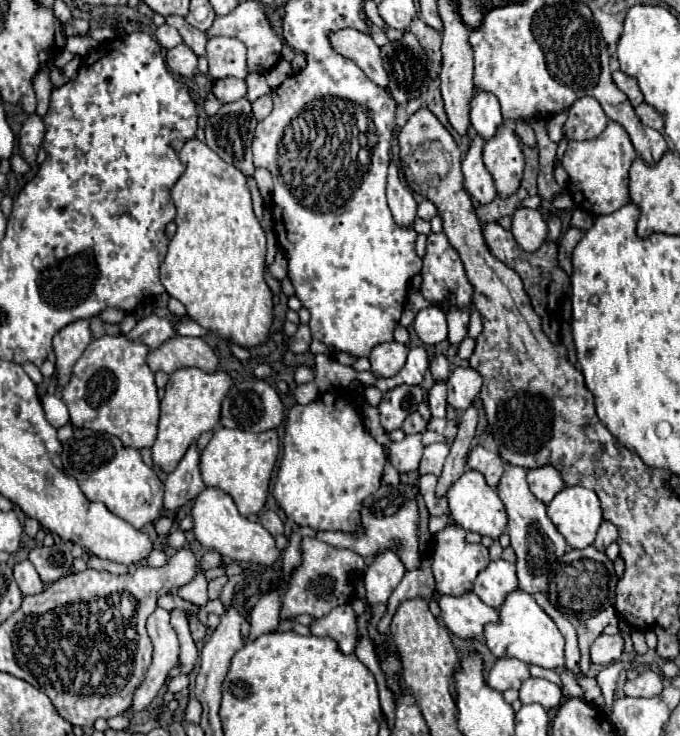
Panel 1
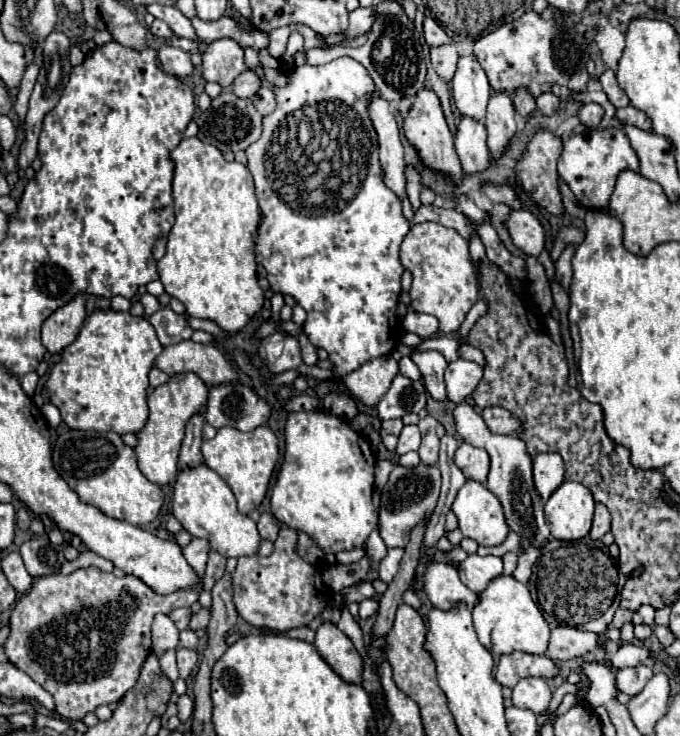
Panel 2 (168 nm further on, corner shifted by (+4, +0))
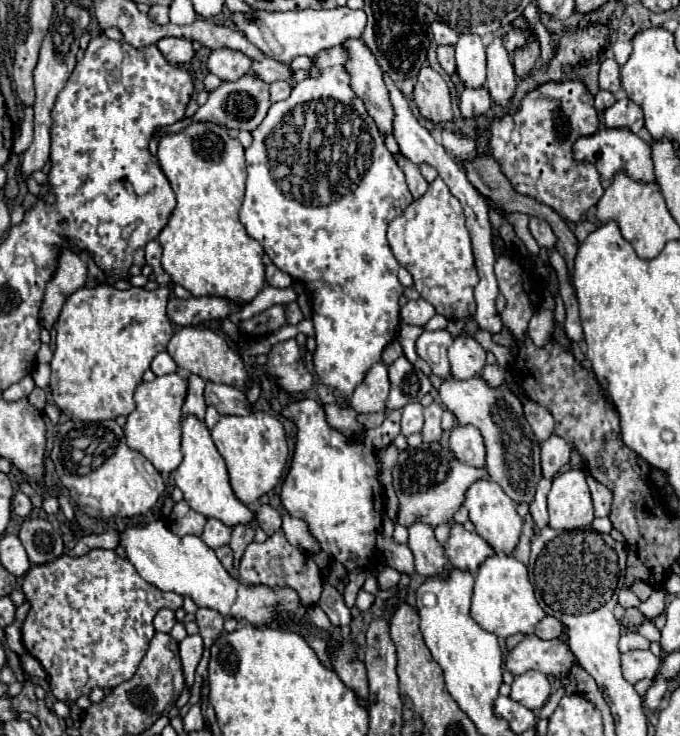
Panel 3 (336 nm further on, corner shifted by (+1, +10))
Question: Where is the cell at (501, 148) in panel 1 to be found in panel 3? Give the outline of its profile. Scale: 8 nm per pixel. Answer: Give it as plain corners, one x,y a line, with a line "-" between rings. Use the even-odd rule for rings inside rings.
498,36
486,48
486,56
488,56
486,88
490,92
490,98
494,104
496,100
508,100
510,104
516,92
516,76
514,76
514,66
510,62
510,56

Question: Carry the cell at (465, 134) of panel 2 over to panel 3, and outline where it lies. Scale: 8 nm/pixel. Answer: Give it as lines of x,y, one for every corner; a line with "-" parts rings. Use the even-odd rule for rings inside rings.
464,88
462,96
460,96
460,110
462,110
462,118
476,118
480,114
486,114
492,106
490,94
486,88

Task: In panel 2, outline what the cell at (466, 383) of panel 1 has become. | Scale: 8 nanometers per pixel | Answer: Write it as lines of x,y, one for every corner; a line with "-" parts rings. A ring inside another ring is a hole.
459,358
449,362
445,370
445,384
447,384
447,398
451,402
463,402
481,382
483,368
471,360

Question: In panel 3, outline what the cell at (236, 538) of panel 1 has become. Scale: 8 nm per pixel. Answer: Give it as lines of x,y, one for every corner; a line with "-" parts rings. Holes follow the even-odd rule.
194,416
182,420
182,454
184,460
174,472
174,482
182,490
184,500
192,510
206,518
216,518
222,524
228,524
228,528
234,528
238,524
252,524
256,520
256,514
236,498
228,480
226,464
210,438
210,430

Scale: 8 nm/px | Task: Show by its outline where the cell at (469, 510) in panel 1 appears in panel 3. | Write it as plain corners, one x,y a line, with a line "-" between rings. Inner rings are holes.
476,480
468,490
466,490
466,498
462,504
468,514
472,524
476,526
476,532
496,550
496,552
506,552
510,554
514,550
514,546
518,544
520,532
522,532
522,518
518,516
514,502
504,494
504,490
492,482
492,480

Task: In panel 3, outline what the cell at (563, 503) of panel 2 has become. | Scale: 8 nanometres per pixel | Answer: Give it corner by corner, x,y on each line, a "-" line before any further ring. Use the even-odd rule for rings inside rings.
568,470
552,480
548,512
554,530
578,530
592,524
592,498
582,470

